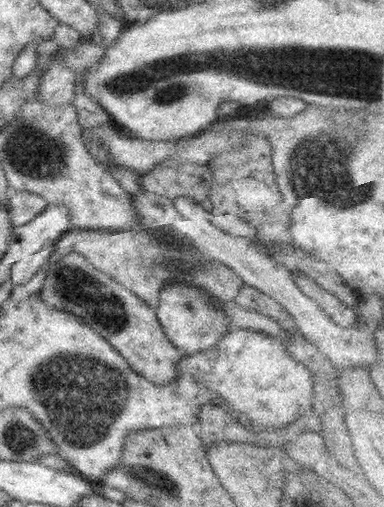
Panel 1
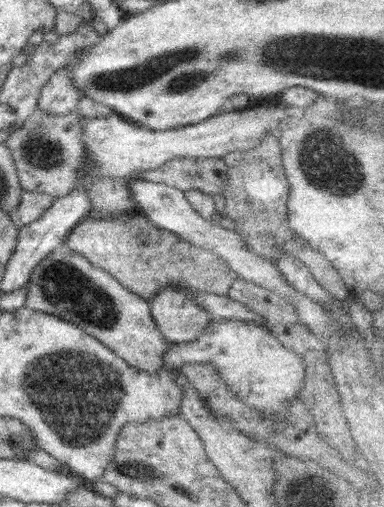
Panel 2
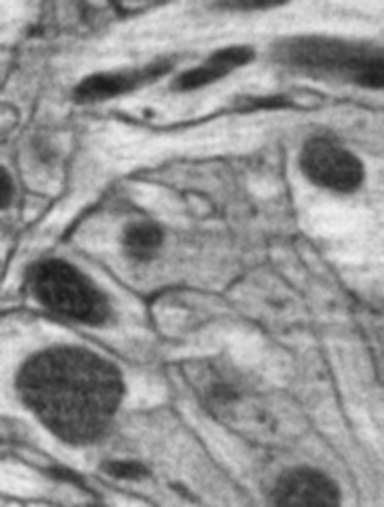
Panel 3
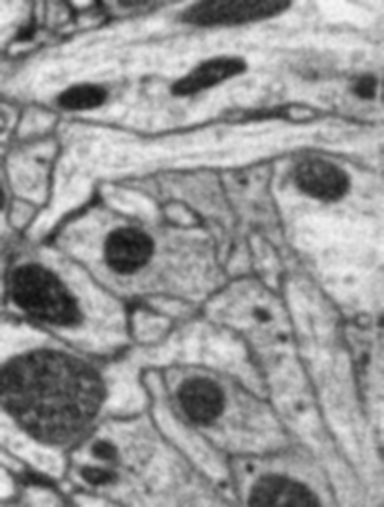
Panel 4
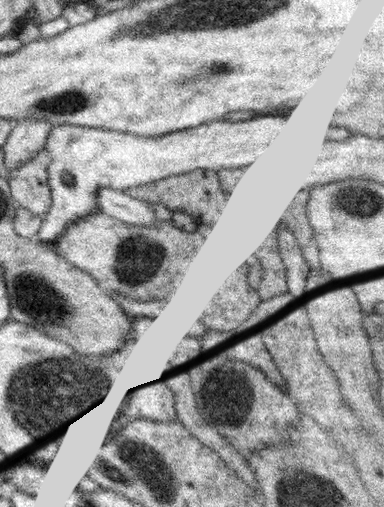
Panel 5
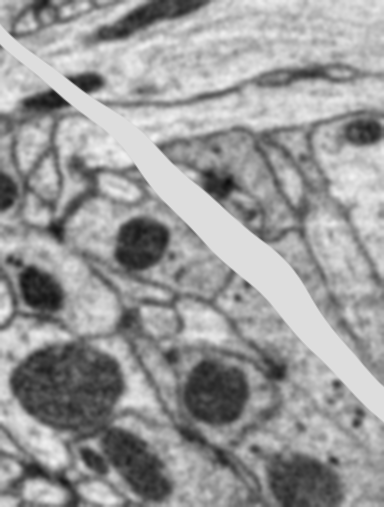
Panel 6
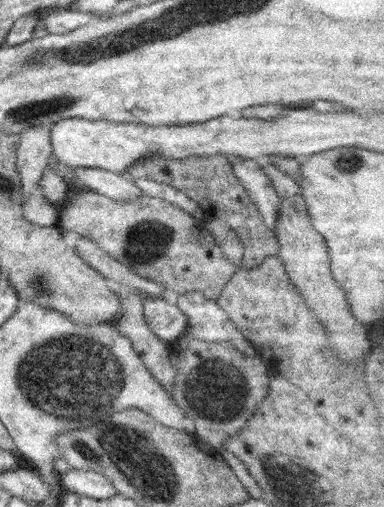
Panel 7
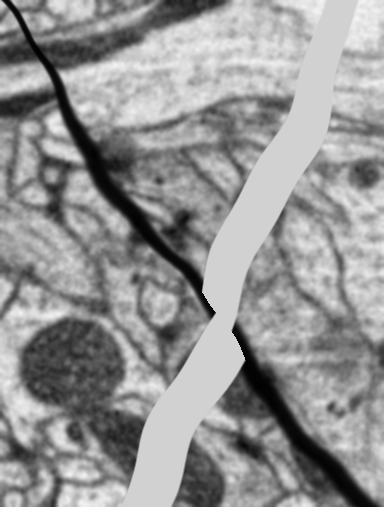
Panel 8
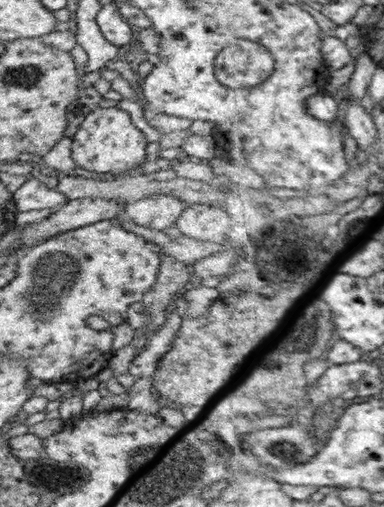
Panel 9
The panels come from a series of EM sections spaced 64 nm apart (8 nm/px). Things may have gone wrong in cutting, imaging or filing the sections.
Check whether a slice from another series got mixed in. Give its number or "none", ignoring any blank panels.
9

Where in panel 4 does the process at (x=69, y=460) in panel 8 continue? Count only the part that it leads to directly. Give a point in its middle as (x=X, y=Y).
(x=84, y=503)

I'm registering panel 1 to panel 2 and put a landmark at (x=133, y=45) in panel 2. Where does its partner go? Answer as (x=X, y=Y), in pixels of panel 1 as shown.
(x=129, y=52)

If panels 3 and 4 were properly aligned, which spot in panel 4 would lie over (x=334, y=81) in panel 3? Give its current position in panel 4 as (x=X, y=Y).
(x=323, y=93)

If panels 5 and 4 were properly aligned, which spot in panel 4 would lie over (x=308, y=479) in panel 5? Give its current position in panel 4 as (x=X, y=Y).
(x=279, y=480)

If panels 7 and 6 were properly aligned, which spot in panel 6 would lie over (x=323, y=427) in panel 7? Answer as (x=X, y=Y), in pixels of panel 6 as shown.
(x=326, y=420)

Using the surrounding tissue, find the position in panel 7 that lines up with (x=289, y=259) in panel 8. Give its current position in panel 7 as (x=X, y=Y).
(x=279, y=240)

